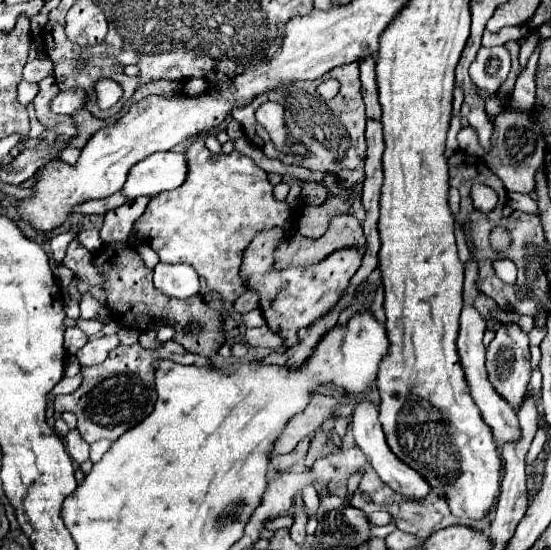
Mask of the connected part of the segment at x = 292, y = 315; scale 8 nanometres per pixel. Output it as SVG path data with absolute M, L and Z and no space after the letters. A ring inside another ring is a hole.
M273 227L271 231L255 233L253 241L243 251L243 263L239 275L243 277L247 289L259 295L259 309L263 311L267 327L283 339L285 347L291 347L299 341L297 339L299 327L311 325L339 301L339 297L347 289L349 279L361 267L363 253L357 247L343 247L333 251L315 265L287 267L277 271L273 269L273 263L275 263L275 251L285 241L283 233L285 233L283 227Z

